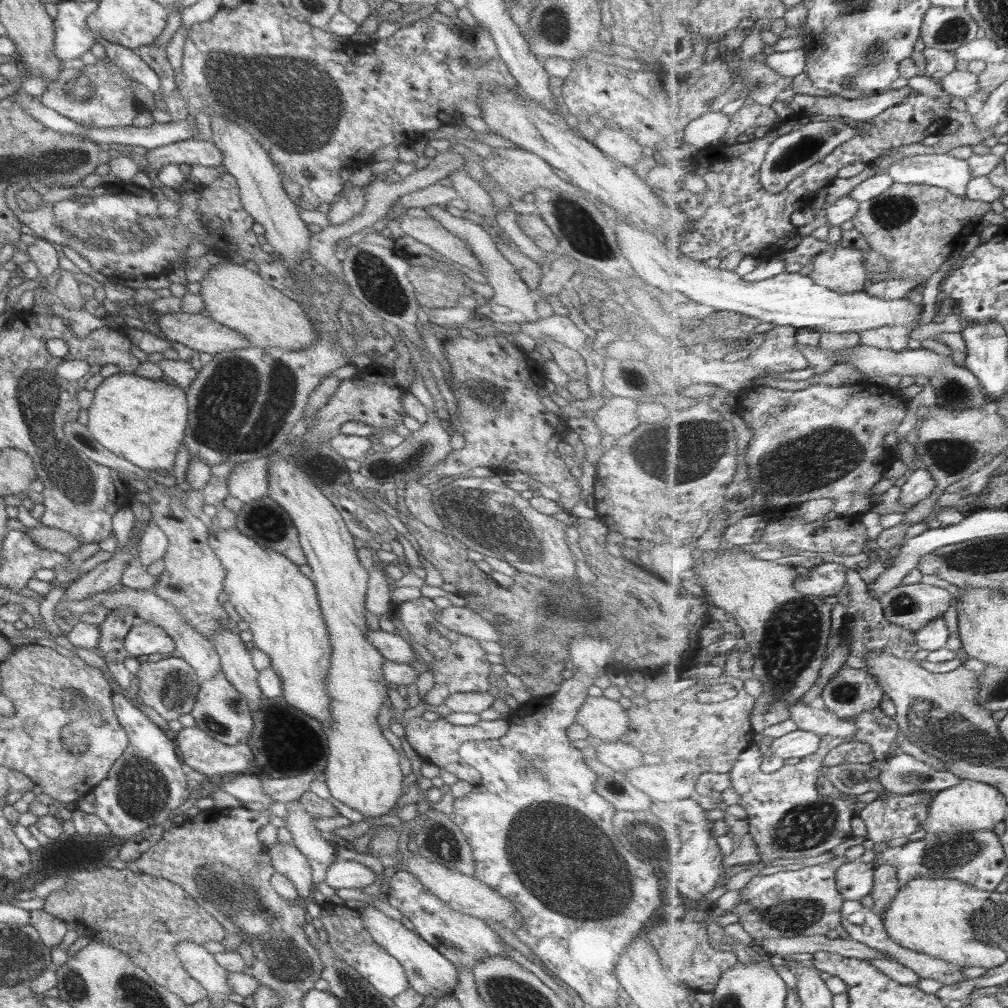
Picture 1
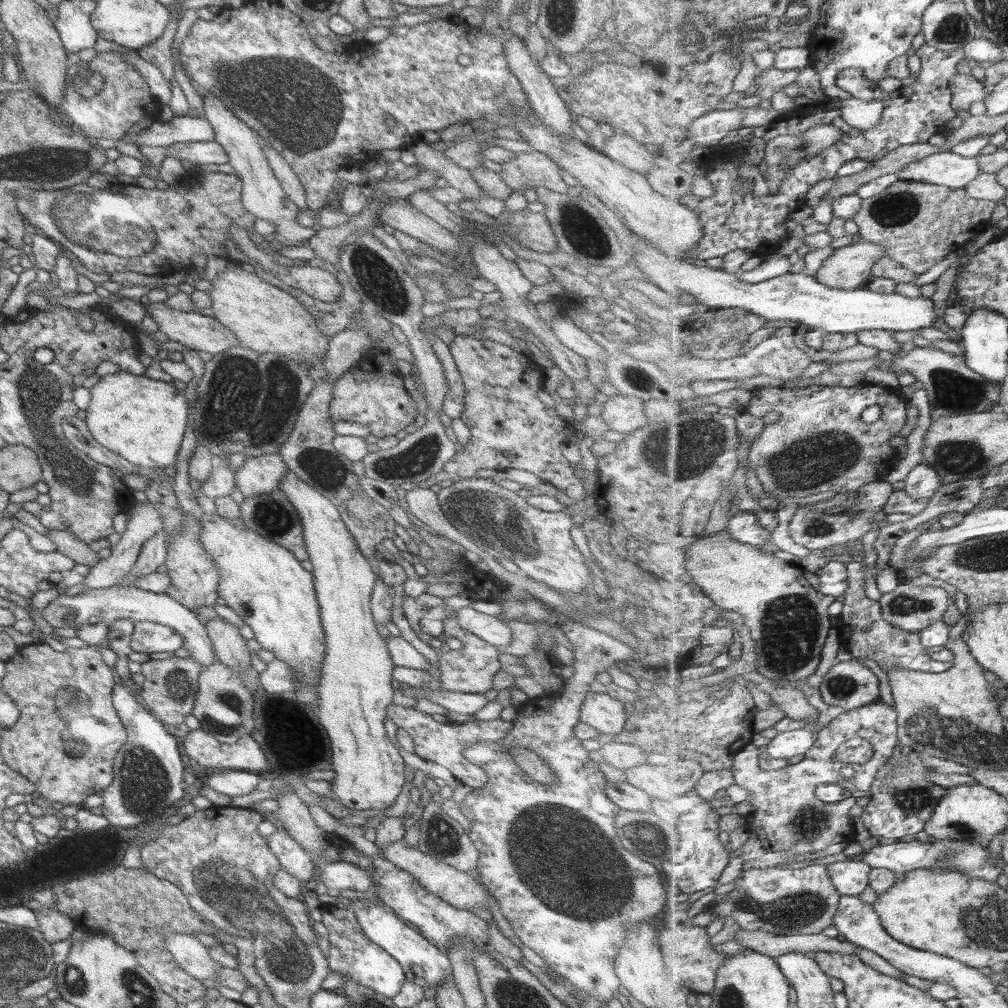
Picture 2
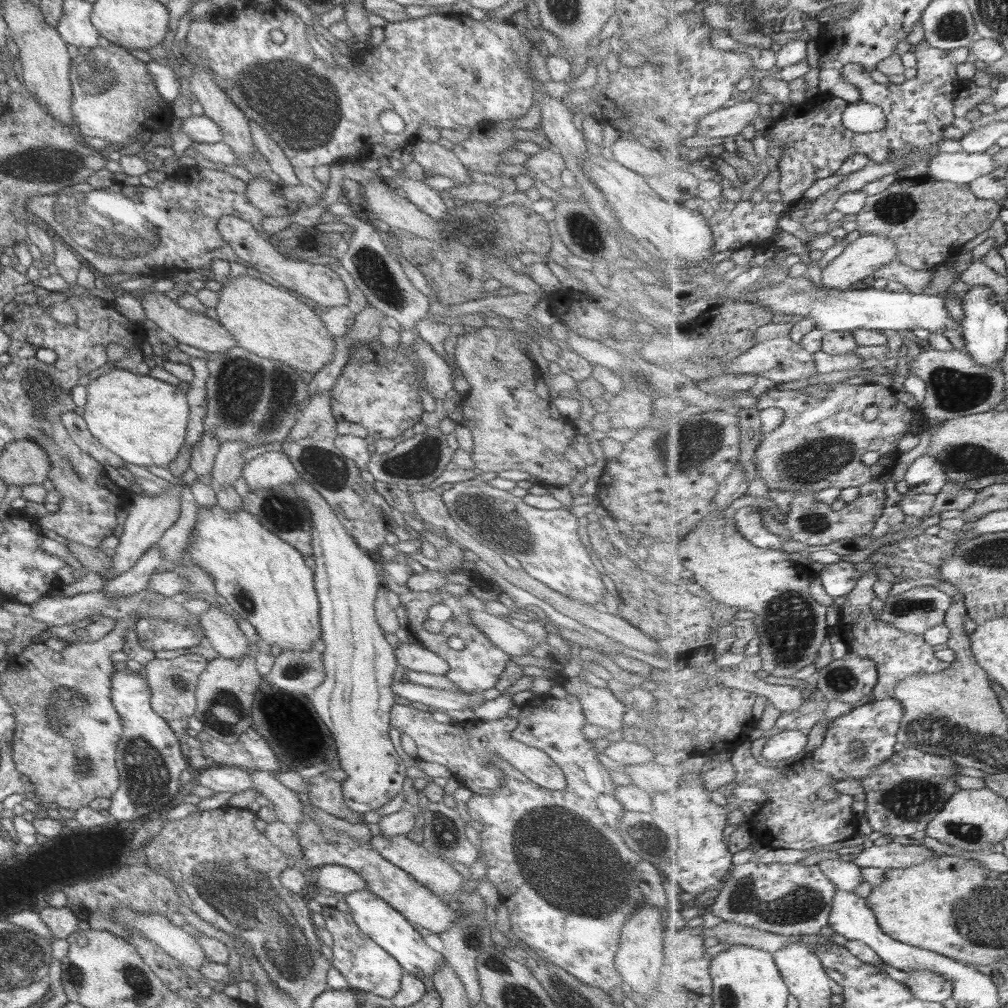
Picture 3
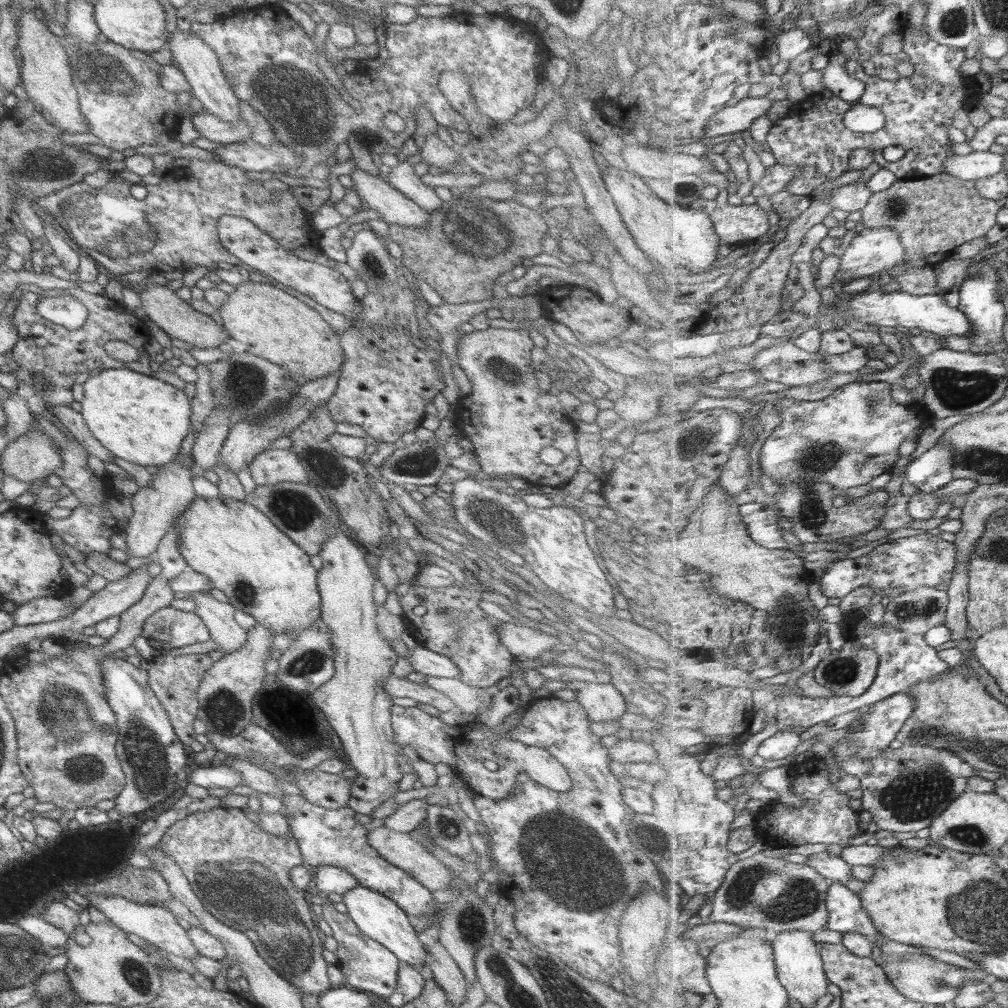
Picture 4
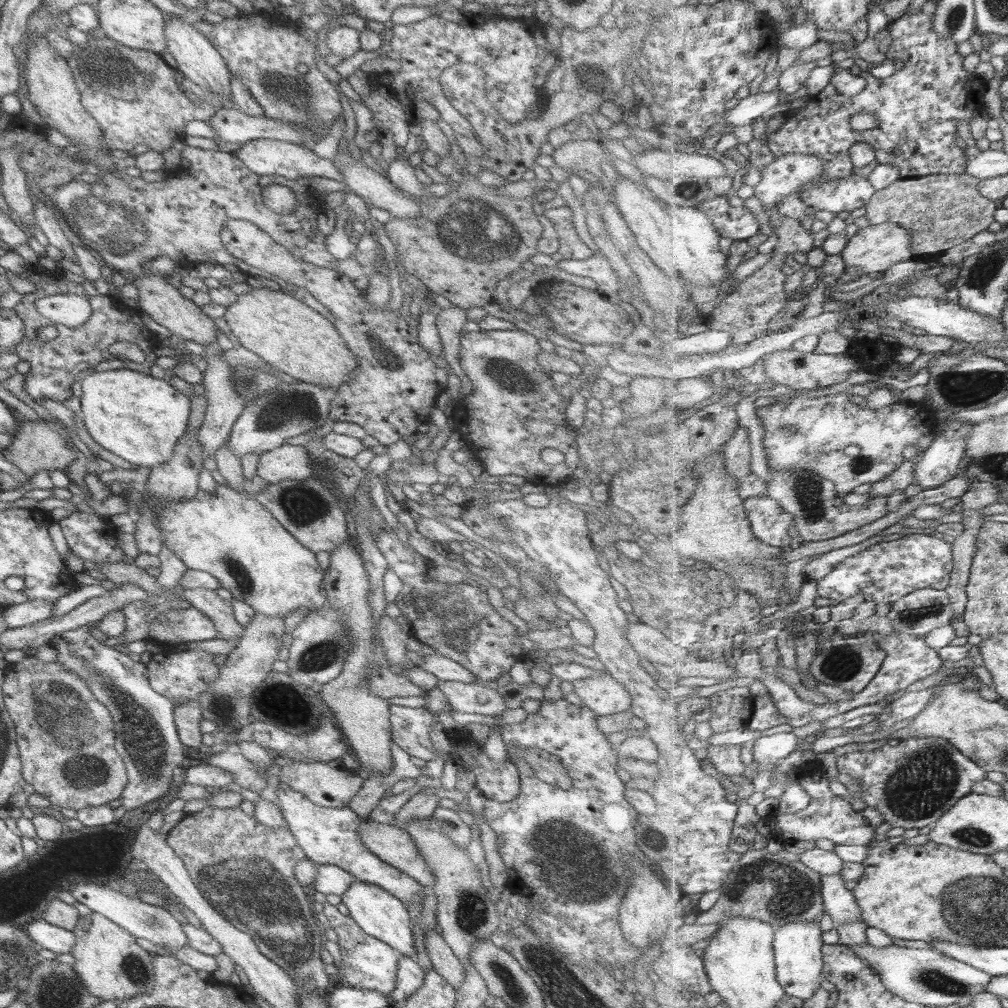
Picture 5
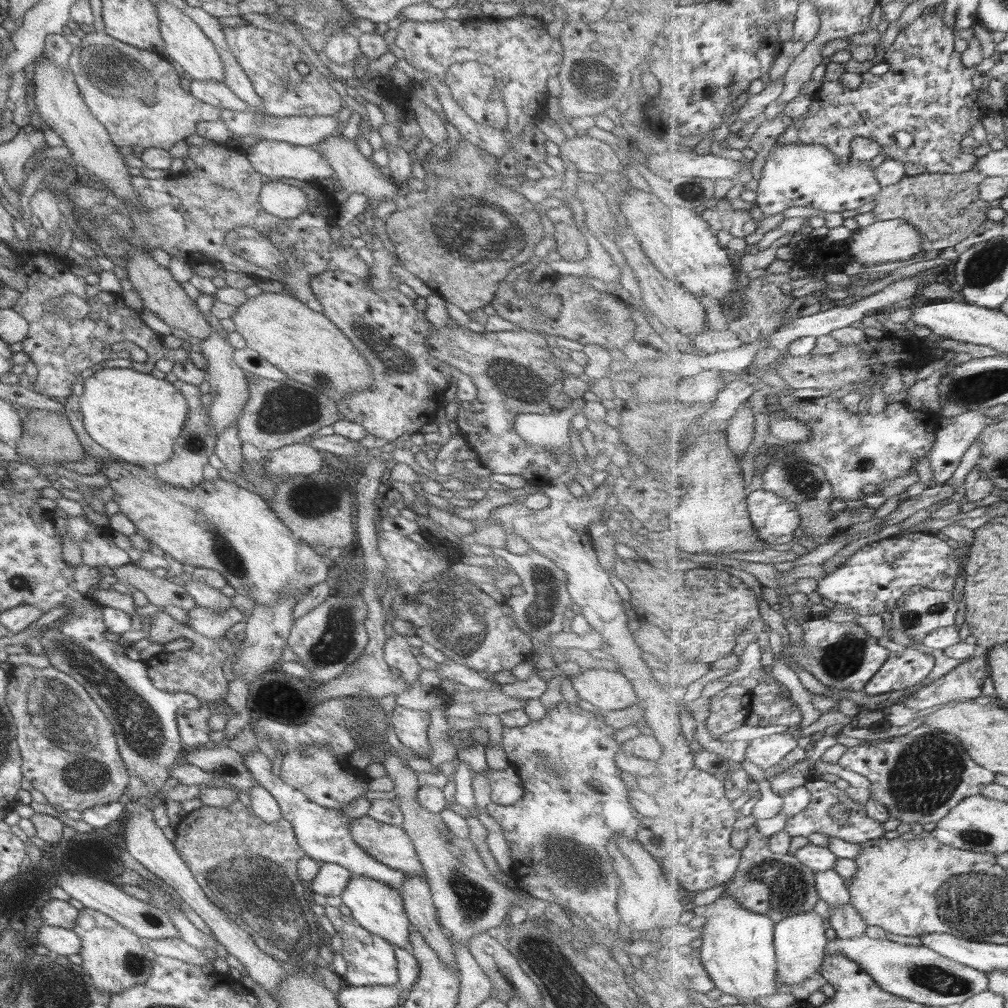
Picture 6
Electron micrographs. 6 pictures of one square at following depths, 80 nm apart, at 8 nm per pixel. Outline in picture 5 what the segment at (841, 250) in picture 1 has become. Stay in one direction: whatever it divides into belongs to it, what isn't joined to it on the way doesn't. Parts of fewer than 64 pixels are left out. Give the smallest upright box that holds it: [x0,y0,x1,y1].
[838,222,914,276]

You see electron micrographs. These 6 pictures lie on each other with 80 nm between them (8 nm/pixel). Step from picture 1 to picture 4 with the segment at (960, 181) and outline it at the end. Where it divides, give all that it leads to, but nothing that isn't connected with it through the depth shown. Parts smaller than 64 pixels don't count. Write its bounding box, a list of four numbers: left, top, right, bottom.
[944,150,1005,180]

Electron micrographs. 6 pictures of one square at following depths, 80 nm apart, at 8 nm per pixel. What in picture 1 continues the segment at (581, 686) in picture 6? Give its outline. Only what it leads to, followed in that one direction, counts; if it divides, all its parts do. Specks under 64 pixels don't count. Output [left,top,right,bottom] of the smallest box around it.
[574,695,628,743]

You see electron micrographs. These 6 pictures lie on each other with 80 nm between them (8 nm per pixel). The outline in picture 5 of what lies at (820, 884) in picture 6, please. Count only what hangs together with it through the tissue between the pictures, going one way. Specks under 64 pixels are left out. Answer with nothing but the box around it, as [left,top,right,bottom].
[822,875,863,928]

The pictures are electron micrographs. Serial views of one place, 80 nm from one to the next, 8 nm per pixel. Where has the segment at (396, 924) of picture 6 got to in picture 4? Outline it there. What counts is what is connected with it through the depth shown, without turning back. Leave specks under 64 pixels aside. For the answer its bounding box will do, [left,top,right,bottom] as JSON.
[342,884,427,968]

